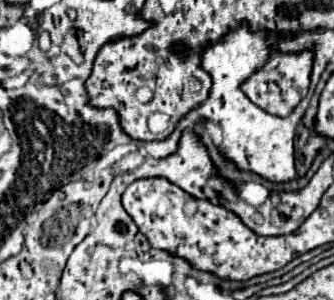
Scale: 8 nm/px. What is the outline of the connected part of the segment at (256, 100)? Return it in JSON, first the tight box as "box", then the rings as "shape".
{"box":[242,53,312,117],"shape":[[[272,53],[268,63],[256,71],[246,83],[242,83],[242,91],[250,93],[250,101],[264,111],[276,115],[276,117],[288,117],[292,109],[306,97],[308,85],[310,85],[310,71],[312,71],[312,53],[296,53],[296,55],[284,55],[284,53]]]}

